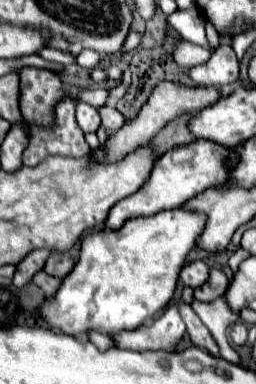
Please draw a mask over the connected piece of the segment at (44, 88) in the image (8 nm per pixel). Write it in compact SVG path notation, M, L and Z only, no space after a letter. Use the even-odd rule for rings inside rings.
M24 66L19 80L19 107L24 120L32 126L51 126L54 108L64 98L64 88L66 86L56 72Z

